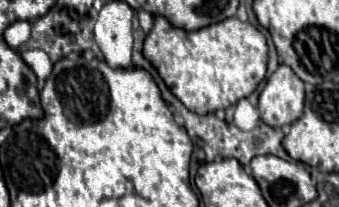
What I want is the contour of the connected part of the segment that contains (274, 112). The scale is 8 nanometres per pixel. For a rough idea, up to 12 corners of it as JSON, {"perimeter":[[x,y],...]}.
{"perimeter":[[279,65],[259,95],[261,121],[283,127],[303,113],[303,81]]}

